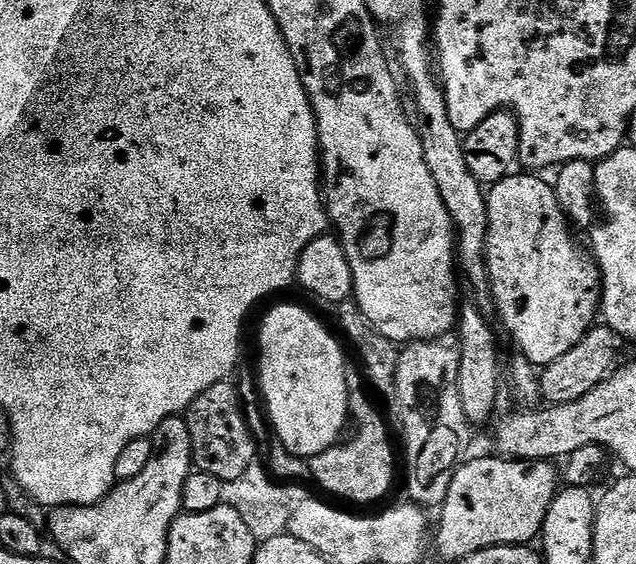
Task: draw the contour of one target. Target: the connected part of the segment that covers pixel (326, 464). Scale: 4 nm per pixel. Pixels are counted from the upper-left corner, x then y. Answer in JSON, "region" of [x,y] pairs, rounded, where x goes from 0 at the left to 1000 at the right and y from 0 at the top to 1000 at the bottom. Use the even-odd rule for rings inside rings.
{"region":[[[550,647],[544,654],[544,681],[550,691],[550,734],[549,741],[563,755],[563,766],[550,780],[533,784],[530,789],[517,793],[509,803],[491,807],[484,816],[487,835],[494,840],[494,849],[519,878],[527,878],[531,885],[546,885],[550,892],[594,892],[613,871],[613,862],[619,856],[619,793],[613,787],[613,764],[607,759],[607,750],[601,745],[597,730],[588,723],[588,715],[574,700],[579,693],[572,677],[572,665],[561,649]]]}

